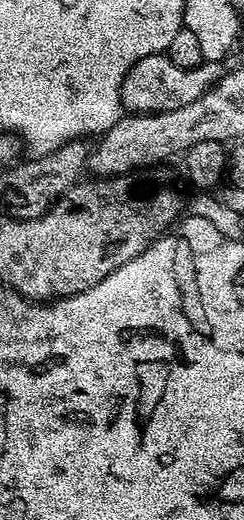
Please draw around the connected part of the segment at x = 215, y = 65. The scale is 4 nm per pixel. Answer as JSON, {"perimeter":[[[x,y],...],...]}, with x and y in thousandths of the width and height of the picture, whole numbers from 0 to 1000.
{"perimeter":[[[680,102],[607,106],[545,123],[508,146],[496,167],[500,206],[545,219],[697,215],[779,202],[857,169],[873,169],[922,146],[930,127],[918,117],[840,117],[807,129],[742,131],[701,119]]]}

